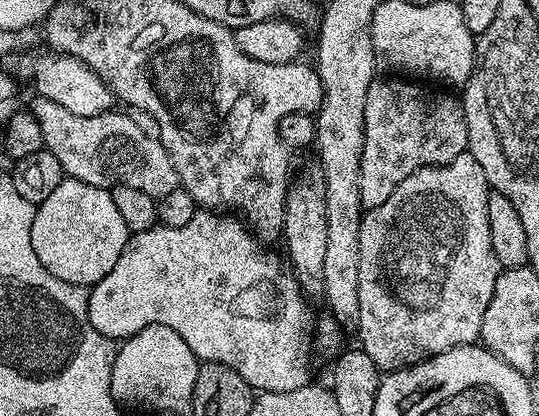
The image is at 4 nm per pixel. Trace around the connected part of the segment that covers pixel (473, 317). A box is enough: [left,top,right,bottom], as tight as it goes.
[355,152,501,373]

